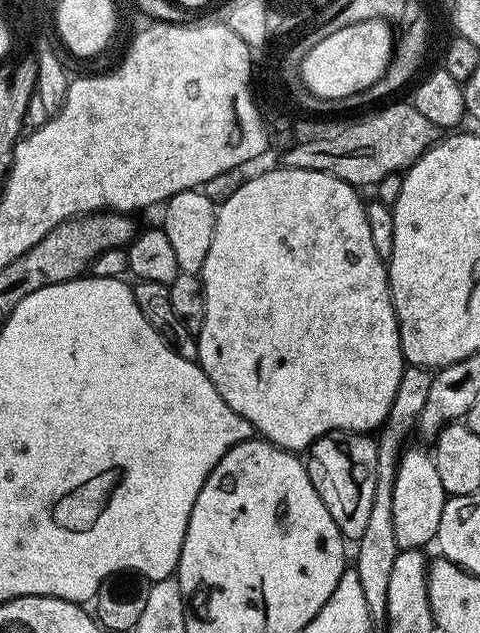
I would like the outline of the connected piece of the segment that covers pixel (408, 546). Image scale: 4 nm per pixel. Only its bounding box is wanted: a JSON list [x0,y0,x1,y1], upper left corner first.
[392,449,447,550]

